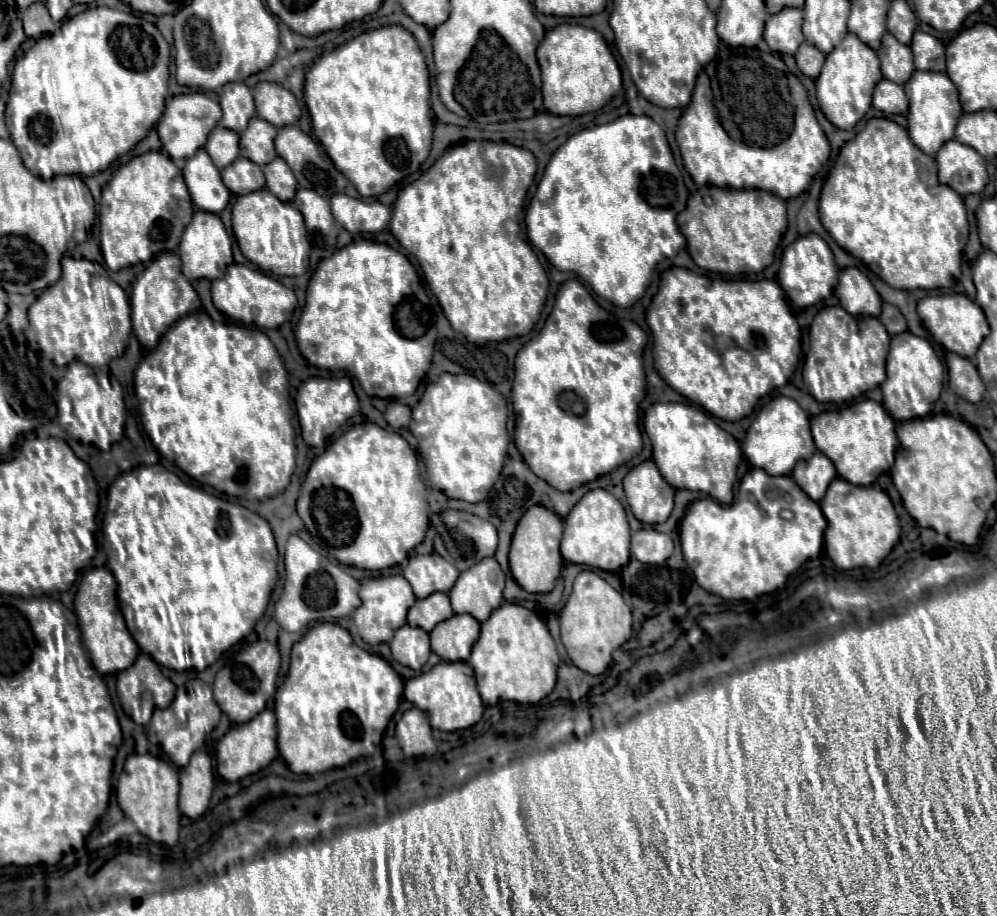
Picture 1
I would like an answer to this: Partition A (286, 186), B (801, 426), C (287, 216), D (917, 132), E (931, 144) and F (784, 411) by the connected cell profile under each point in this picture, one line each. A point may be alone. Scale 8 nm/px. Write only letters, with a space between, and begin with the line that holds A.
A
B F
C
D E

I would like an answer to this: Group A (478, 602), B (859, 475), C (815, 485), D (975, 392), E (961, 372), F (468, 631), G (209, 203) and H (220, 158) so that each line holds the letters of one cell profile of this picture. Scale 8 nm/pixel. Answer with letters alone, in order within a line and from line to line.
A
B
C
D E
F
G
H

